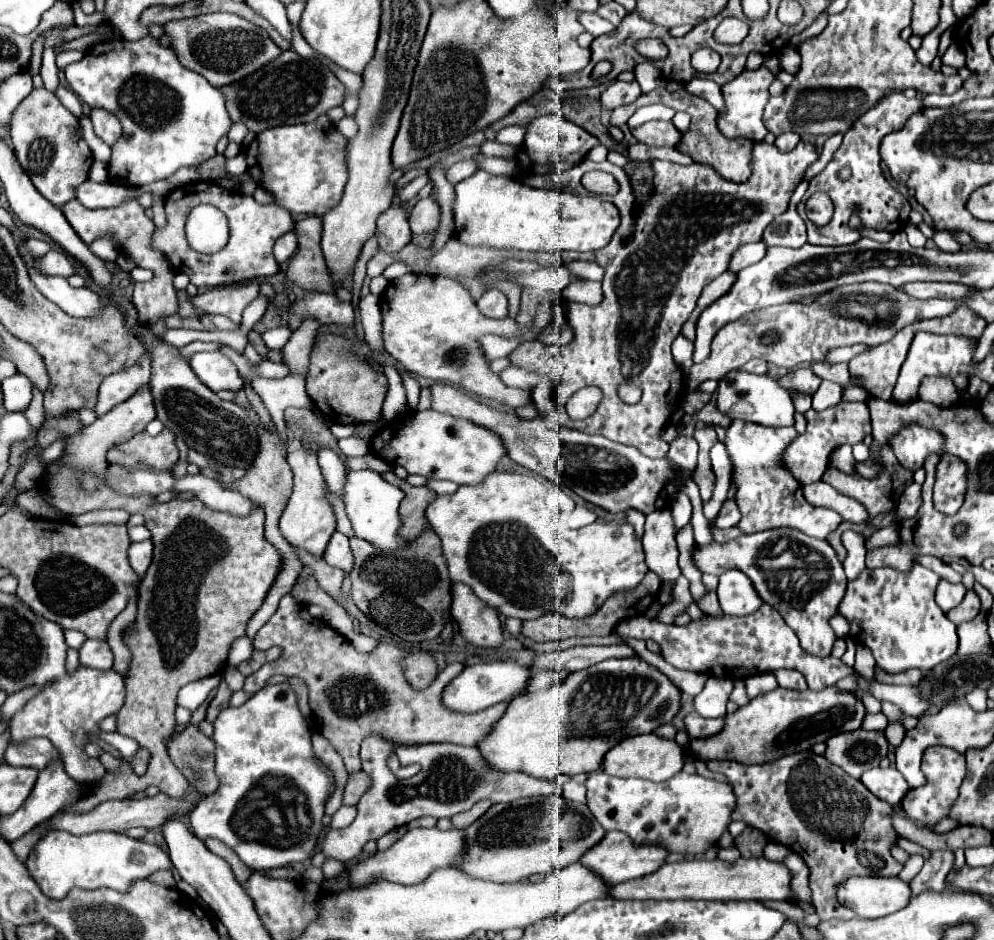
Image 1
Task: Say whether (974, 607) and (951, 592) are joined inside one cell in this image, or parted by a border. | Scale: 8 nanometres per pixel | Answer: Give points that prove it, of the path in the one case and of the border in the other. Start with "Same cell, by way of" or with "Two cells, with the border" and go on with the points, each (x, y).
Two cells, with the border (946, 612), (950, 611), (950, 609), (956, 608), (964, 600), (967, 591)

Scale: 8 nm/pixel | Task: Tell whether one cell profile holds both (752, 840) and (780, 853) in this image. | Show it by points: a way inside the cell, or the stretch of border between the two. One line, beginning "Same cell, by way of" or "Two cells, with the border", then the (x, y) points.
Two cells, with the border (763, 856), (764, 847), (766, 846), (766, 843), (769, 840)

